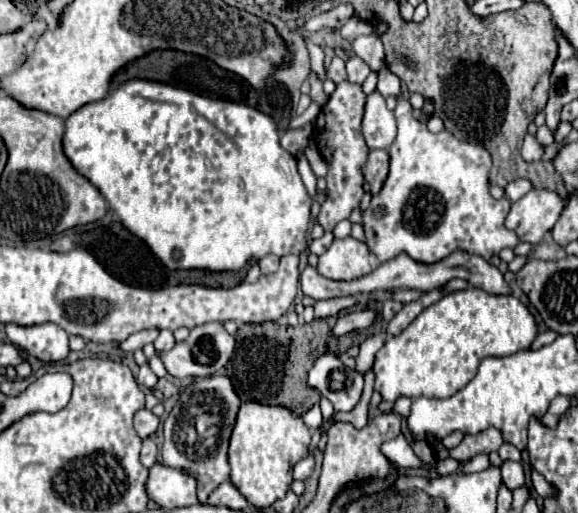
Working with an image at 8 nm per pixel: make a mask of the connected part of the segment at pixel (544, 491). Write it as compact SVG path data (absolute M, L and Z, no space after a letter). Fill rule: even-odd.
M537 471L531 473L531 479L533 479L535 491L537 491L541 497L557 497L557 489L555 489L553 485L549 485Z

